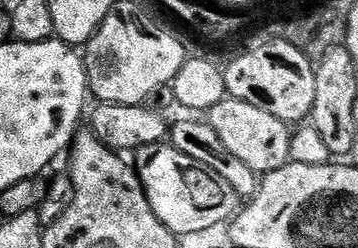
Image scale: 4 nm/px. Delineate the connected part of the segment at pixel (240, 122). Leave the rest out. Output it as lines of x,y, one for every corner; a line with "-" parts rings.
225,98
220,100
208,112
208,121
212,129
216,129
216,134
220,136
220,141
228,145
228,149
248,169
255,173
265,173
275,171
290,162
290,150
292,149
292,127
280,117
272,117
265,109
260,109
256,105
248,105
248,101

